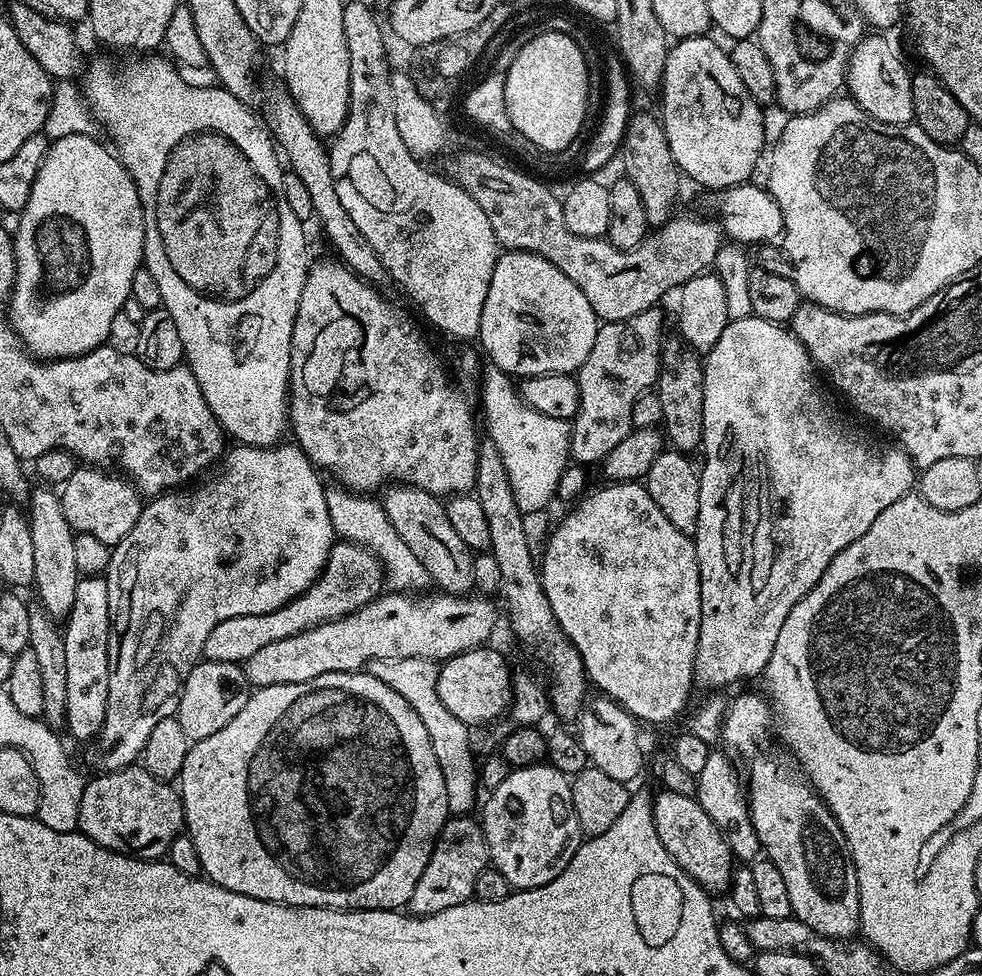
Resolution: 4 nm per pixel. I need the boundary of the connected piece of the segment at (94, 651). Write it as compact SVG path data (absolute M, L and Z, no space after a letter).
M103 575L81 576L74 590L74 604L62 624L66 648L67 699L66 732L76 740L88 742L104 724L106 698L110 690L110 598L108 582Z

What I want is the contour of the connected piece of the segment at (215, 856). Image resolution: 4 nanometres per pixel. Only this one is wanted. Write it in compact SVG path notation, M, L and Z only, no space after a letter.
M367 670L358 672L327 672L310 682L298 682L286 686L266 686L257 688L249 695L246 706L218 730L218 734L210 734L210 738L202 738L195 741L189 747L186 754L186 762L182 766L178 777L178 791L180 800L184 804L184 828L186 835L192 839L194 850L198 854L200 872L213 884L222 886L231 892L246 894L250 898L258 898L275 904L289 904L291 908L342 908L345 910L359 910L362 908L386 908L389 910L400 910L407 905L410 894L414 894L414 886L418 886L418 878L422 878L422 870L426 870L426 862L432 853L432 847L436 845L436 837L444 828L445 820L449 819L450 813L446 802L446 782L442 778L442 766L438 766L438 758L434 758L434 750L430 746L430 734L426 734L426 726L422 726L422 718L414 714L410 702L398 694L398 690L390 690L386 682L378 682Z

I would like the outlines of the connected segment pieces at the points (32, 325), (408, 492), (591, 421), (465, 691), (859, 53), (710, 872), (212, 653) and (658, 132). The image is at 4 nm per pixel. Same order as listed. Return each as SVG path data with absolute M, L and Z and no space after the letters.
M70 134L49 143L46 158L42 158L42 166L38 170L38 178L34 178L34 190L30 190L30 202L26 202L24 209L18 213L20 220L14 227L14 243L16 246L16 281L12 287L10 305L10 323L15 332L20 336L25 348L33 356L46 360L65 360L71 356L84 356L90 350L101 347L104 340L112 332L112 323L116 315L124 308L124 303L129 303L132 295L134 274L142 266L144 258L144 211L138 190L134 186L134 178L124 168L120 157L111 147L102 145L97 137L86 134Z
M397 483L383 493L382 503L384 513L390 518L390 526L398 530L398 538L410 546L414 558L422 562L429 581L434 582L439 591L449 592L452 596L462 596L473 591L473 549L468 548L466 542L462 542L461 536L454 531L454 526L450 526L450 518L446 518L444 509L445 501L441 497L412 484Z
M659 307L647 308L634 314L634 318L609 320L597 327L594 346L590 346L590 354L586 354L586 362L582 362L582 366L574 376L580 391L580 408L570 422L572 441L568 454L577 465L599 465L607 458L614 446L632 432L634 402L638 402L643 392L649 391L655 385L660 374L660 350L666 339L664 316L660 311Z
M492 646L471 648L468 652L451 656L439 665L439 669L438 698L442 698L442 706L446 706L446 710L458 718L458 722L469 726L488 726L491 720L509 711L514 672L508 669L503 654L495 652Z
M868 34L858 42L848 60L846 92L859 108L870 114L870 118L891 124L910 124L914 120L913 73L908 72L899 50L884 36L887 35Z
M660 790L652 796L652 813L654 814L654 830L658 830L658 838L662 846L678 862L681 870L700 884L705 890L712 888L727 889L732 883L734 857L728 838L720 831L720 827L702 810L695 795L674 794Z
M347 542L333 543L324 571L301 596L266 614L246 614L218 622L218 626L206 634L203 659L243 665L245 660L270 642L278 642L282 638L290 638L290 634L300 634L302 630L349 616L381 595L385 584L384 567L370 549Z
M648 112L629 115L628 125L624 131L622 157L624 156L623 175L634 186L638 186L638 194L642 197L642 206L646 206L646 218L653 229L667 224L674 215L672 207L680 196L680 180L682 173L674 162L674 154L670 154L670 142L664 133L664 126L659 115L651 116Z

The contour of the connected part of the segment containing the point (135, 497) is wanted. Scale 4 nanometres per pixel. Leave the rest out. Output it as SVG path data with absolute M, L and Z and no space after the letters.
M77 466L59 493L62 514L66 514L66 522L70 522L73 532L91 534L93 538L98 538L98 542L106 542L110 546L115 546L122 538L126 538L140 517L141 493L136 491L136 485L131 479L112 470Z

